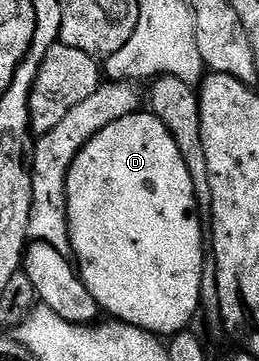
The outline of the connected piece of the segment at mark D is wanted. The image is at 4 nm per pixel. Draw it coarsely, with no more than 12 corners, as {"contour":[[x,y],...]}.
{"contour":[[152,113],[67,174],[77,272],[112,320],[192,325],[205,227]]}

